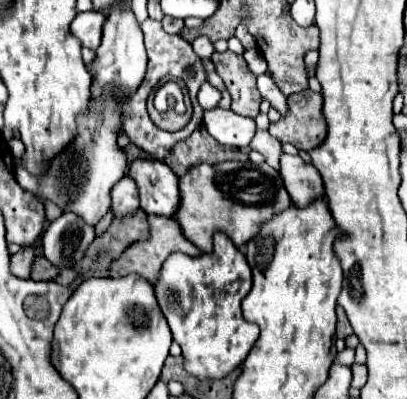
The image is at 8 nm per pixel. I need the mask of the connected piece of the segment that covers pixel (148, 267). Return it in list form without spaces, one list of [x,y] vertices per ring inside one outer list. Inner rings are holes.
[[[148,215],[148,223],[150,223],[150,239],[148,241],[138,241],[138,243],[132,243],[132,247],[128,247],[120,259],[116,259],[112,265],[110,265],[110,275],[130,275],[130,273],[136,273],[136,275],[142,275],[144,279],[148,279],[150,283],[156,283],[158,281],[158,275],[160,275],[160,269],[162,269],[162,263],[166,261],[166,257],[174,251],[180,251],[180,253],[186,253],[186,255],[200,255],[202,251],[190,243],[186,239],[186,235],[182,233],[182,229],[178,227],[178,223],[172,219],[172,217],[162,217],[162,215]]]

